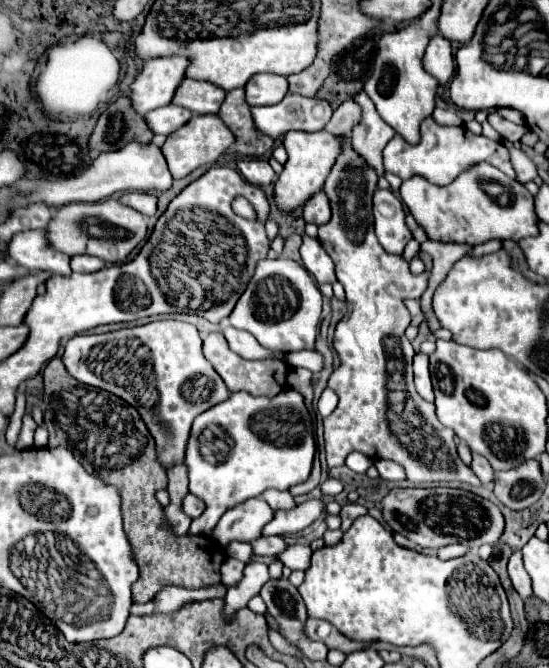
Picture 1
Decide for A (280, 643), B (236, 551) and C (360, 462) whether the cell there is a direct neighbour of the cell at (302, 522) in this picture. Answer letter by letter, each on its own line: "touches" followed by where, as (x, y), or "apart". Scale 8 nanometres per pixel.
A: apart
B: apart
C: apart

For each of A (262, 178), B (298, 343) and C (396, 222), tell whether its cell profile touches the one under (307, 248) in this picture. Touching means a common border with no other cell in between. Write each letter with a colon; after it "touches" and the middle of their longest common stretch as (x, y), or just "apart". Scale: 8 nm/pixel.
A: apart
B: touches (310, 274)
C: apart

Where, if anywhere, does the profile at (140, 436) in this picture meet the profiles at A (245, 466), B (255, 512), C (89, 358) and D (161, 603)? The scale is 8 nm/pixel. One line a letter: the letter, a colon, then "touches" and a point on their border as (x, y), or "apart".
A: touches (198, 535)
B: touches (218, 542)
C: touches (125, 402)
D: touches (177, 586)

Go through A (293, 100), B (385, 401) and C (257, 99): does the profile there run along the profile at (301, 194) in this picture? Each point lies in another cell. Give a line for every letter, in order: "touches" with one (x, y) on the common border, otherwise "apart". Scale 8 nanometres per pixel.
A: touches (302, 130)
B: touches (333, 163)
C: apart

